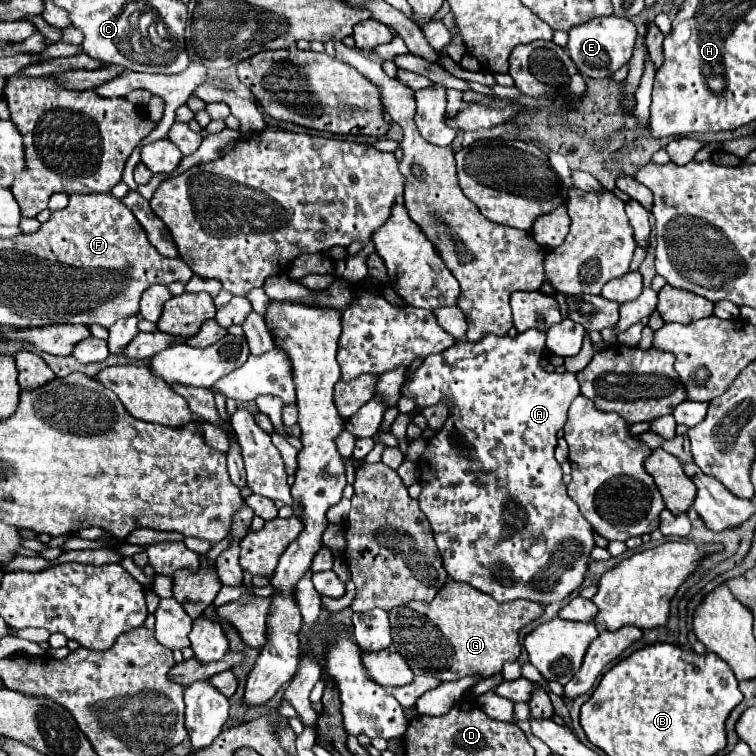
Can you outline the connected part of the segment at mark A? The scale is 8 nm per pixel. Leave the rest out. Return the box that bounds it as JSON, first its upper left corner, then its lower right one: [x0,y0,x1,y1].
[400,328,594,606]

